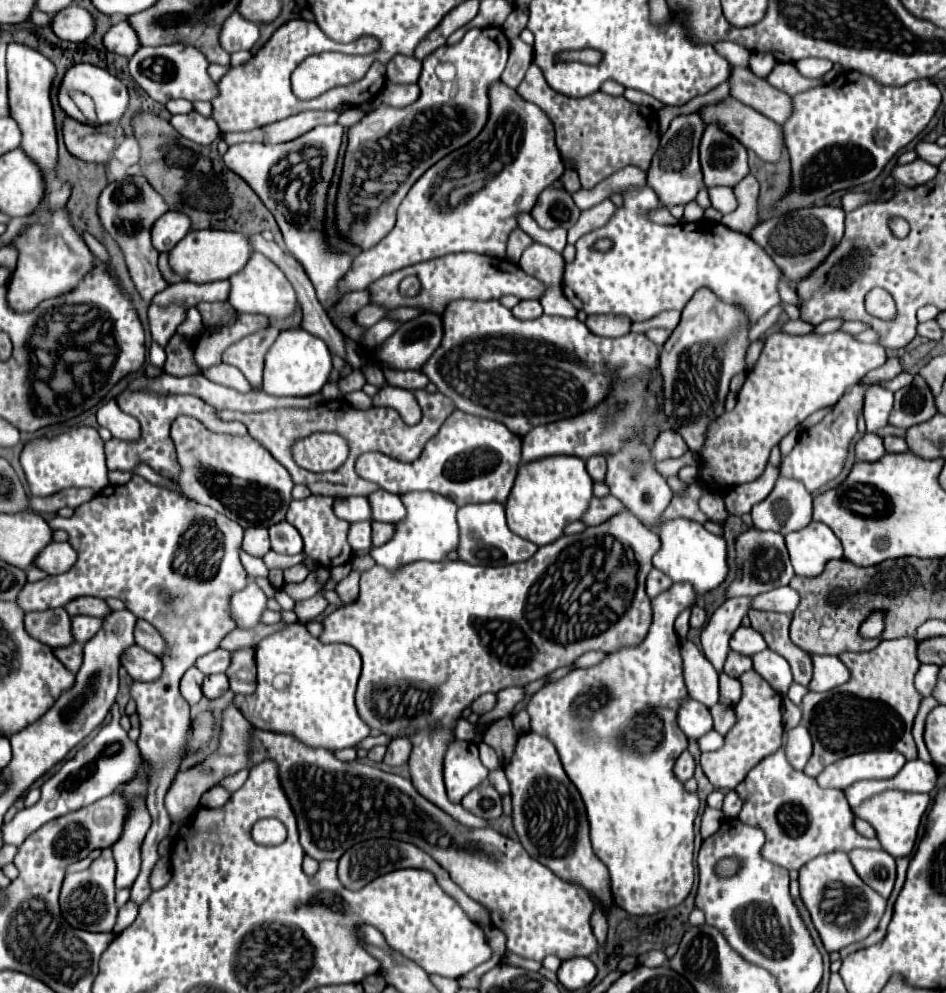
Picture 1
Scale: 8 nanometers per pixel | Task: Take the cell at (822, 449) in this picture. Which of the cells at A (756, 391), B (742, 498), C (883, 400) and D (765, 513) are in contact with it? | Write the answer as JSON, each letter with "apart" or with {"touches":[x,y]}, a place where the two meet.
{"A":{"touches":[845,392]},"B":{"touches":[778,468]},"C":{"touches":[864,399]},"D":{"touches":[799,481]}}

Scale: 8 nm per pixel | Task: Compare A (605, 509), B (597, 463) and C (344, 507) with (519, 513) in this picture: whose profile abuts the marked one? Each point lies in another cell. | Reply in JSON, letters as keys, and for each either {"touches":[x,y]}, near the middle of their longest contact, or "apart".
{"A":{"touches":[588,507]},"B":{"touches":[588,473]},"C":"apart"}

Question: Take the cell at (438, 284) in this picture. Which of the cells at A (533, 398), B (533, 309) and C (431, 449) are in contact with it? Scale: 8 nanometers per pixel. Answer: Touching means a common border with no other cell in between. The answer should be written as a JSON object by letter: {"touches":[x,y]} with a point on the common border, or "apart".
{"A":{"touches":[468,298]},"B":{"touches":[528,299]},"C":"apart"}

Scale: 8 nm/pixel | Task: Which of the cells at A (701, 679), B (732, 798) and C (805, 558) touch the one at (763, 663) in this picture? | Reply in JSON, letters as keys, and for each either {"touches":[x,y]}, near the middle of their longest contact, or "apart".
{"A":"apart","B":"apart","C":"apart"}

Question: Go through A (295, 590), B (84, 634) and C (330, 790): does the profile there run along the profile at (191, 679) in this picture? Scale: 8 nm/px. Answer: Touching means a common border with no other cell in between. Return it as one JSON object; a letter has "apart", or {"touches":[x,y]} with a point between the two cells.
{"A":"apart","B":"apart","C":"apart"}

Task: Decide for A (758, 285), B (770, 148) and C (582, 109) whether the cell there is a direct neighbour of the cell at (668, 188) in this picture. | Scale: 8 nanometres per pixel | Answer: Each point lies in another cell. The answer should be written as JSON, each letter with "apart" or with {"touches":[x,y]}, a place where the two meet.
{"A":{"touches":[655,193]},"B":{"touches":[702,117]},"C":{"touches":[653,154]}}

